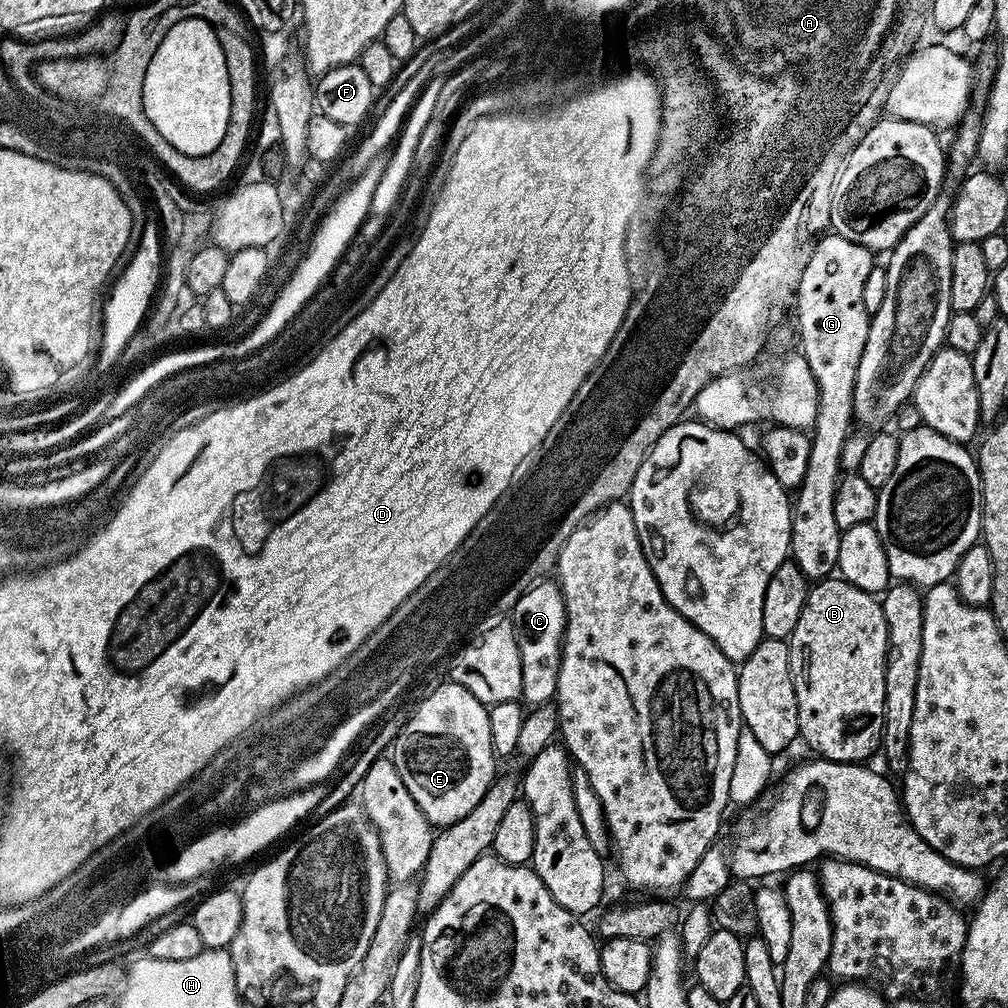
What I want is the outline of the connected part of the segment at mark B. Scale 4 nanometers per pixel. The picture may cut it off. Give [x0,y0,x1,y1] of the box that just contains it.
[786,578,888,764]

